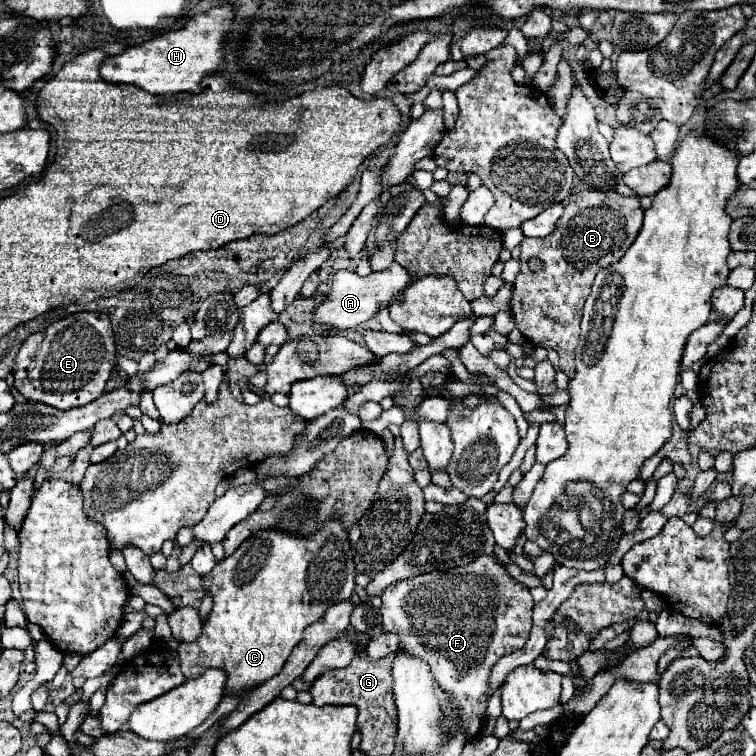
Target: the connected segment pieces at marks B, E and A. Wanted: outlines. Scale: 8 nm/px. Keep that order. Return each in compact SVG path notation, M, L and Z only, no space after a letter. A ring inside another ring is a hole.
M583 190L575 192L561 216L561 220L555 226L555 232L551 232L545 238L525 238L521 242L521 272L513 284L513 298L511 298L511 316L523 334L533 346L543 346L545 350L555 350L561 360L561 370L571 378L575 376L575 364L573 364L573 352L579 342L579 324L581 324L581 310L589 296L591 284L595 274L601 268L607 268L615 262L619 262L629 244L637 238L643 224L643 210L639 206L637 198L621 196L615 190L601 192L601 190ZM531 258L539 258L543 262L541 270L531 270L527 264Z
M75 312L23 342L15 358L13 376L15 388L27 400L43 402L57 410L71 410L89 404L105 392L113 366L115 338L109 318L103 312Z
M393 262L383 272L371 272L367 278L361 278L355 272L349 272L349 270L339 270L335 274L333 290L325 296L325 302L317 310L313 310L313 318L319 324L329 324L329 326L339 328L339 330L357 328L359 324L371 320L379 312L381 306L391 306L393 302L401 302L403 300L403 292L415 280L417 278L409 276L407 268L399 266L397 262Z

